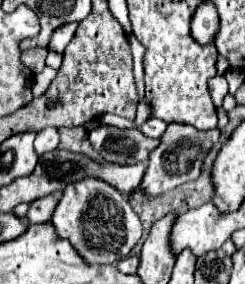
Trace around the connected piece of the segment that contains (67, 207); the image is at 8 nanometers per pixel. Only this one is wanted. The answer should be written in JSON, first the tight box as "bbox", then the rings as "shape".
{"bbox":[52,177,142,265],"shape":[[[84,177],[66,185],[64,195],[52,215],[52,223],[58,235],[70,239],[74,249],[78,249],[78,253],[94,265],[124,259],[142,235],[142,223],[130,201],[116,187],[96,177]]]}

